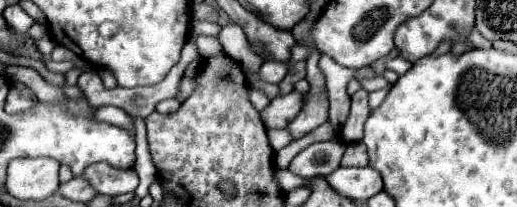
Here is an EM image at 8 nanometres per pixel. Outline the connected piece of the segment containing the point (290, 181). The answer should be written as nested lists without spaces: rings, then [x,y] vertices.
[[[287,169],[277,171],[277,177],[279,177],[279,183],[281,183],[281,187],[283,187],[285,191],[289,191],[289,189],[293,189],[293,187],[303,187],[303,185],[305,185],[305,179],[293,175],[293,173],[287,171]]]

